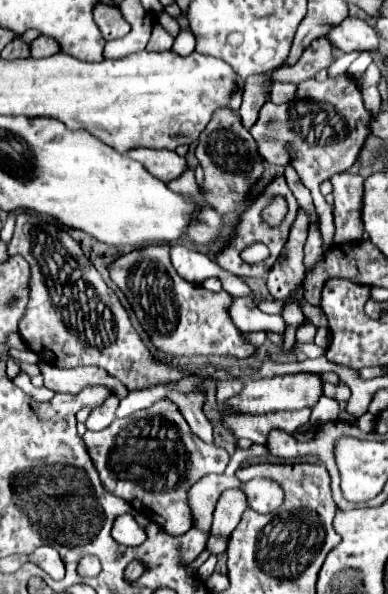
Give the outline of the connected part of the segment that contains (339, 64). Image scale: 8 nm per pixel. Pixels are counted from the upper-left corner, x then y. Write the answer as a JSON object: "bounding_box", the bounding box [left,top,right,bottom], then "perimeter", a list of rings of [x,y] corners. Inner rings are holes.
{"bounding_box":[328,50,358,78],"perimeter":[[[358,50],[356,52],[348,52],[348,54],[342,54],[338,59],[336,59],[328,69],[328,75],[331,78],[336,78],[340,74],[344,74],[347,72],[348,67],[356,57],[358,57]]]}

